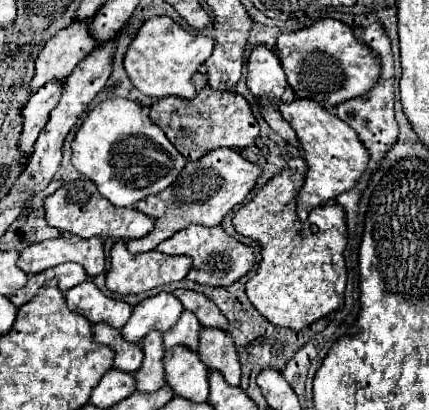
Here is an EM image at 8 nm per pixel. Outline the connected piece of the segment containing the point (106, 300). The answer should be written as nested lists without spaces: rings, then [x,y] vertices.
[[[85,280],[83,284],[73,286],[65,294],[65,298],[67,298],[69,310],[85,316],[87,320],[91,320],[91,324],[105,320],[113,328],[123,328],[123,324],[129,320],[131,310],[133,310],[127,302],[105,296],[93,284],[93,280]]]

